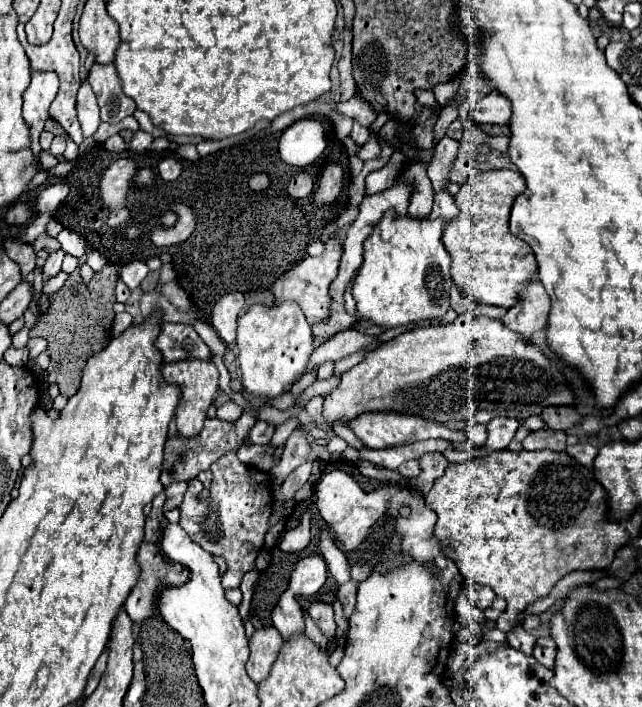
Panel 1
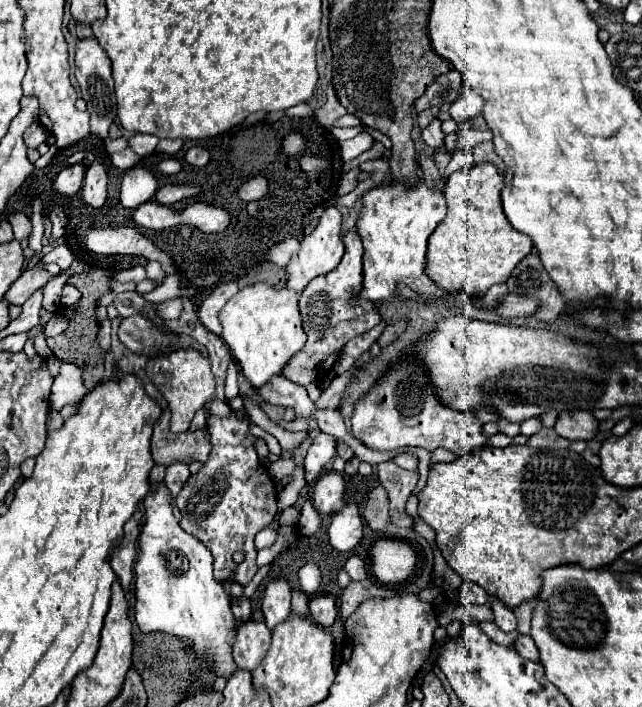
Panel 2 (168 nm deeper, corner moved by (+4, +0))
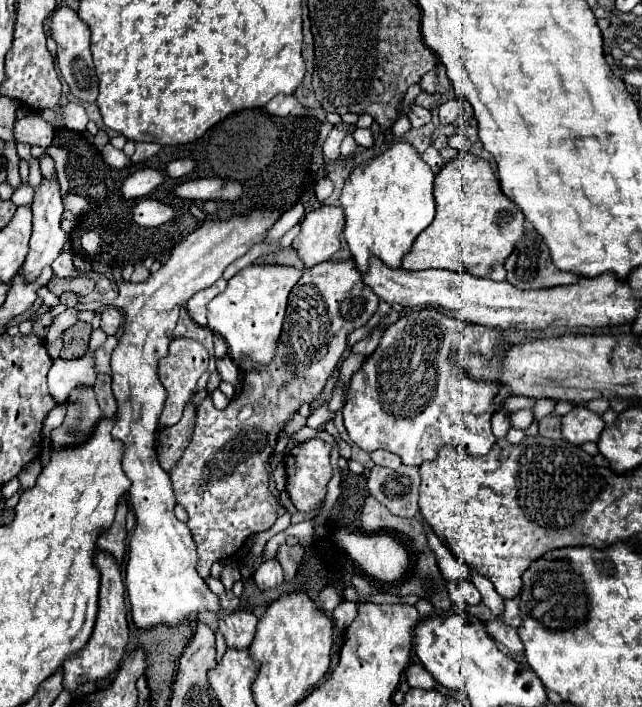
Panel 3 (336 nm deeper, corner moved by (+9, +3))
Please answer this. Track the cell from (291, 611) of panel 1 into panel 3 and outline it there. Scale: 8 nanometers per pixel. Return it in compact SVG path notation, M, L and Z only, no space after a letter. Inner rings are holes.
M268 560L262 562L260 568L254 574L254 582L260 590L274 590L278 588L284 580L282 580L282 568L276 560Z

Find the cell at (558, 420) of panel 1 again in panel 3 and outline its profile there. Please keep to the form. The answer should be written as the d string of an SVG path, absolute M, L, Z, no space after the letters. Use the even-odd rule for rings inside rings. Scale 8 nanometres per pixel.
M574 406L566 416L562 416L562 436L578 446L584 442L596 442L602 430L602 418L590 412L586 406Z

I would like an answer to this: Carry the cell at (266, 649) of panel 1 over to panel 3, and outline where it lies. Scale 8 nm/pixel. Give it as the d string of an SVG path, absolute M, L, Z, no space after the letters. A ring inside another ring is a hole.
M228 612L220 618L218 630L224 634L228 648L246 650L256 636L258 618L252 612Z

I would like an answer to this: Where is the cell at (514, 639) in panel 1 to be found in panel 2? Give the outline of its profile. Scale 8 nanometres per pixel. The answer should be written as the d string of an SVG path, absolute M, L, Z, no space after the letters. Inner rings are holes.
M493 599L493 601L491 601L491 611L493 611L493 615L495 615L493 623L495 623L501 631L509 633L509 631L515 631L515 629L517 629L517 619L515 619L513 611L511 611L507 605L503 605L503 601Z

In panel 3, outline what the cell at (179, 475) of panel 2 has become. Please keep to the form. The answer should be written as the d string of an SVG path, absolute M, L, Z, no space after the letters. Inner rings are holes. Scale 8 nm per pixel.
M190 404L186 406L186 414L182 420L170 428L160 430L160 448L158 448L158 462L166 472L172 472L172 468L182 458L184 448L190 442L190 434L194 430L196 422L196 408Z

